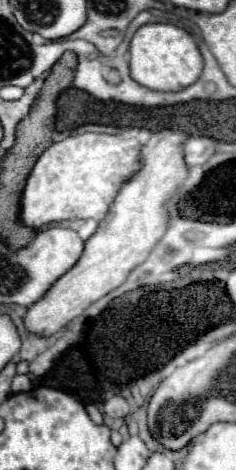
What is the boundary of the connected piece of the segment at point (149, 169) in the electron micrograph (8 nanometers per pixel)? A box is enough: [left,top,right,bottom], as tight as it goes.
[22,131,188,337]

